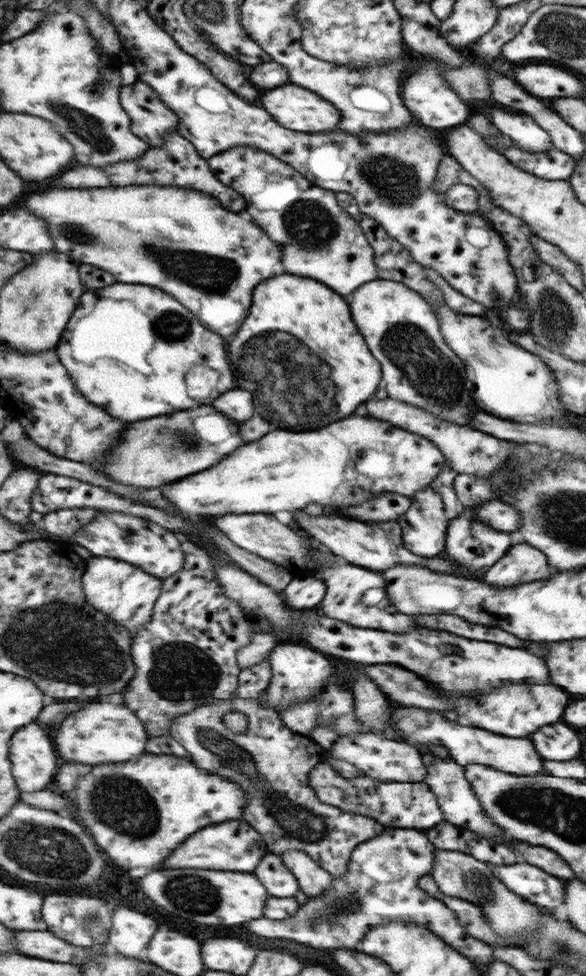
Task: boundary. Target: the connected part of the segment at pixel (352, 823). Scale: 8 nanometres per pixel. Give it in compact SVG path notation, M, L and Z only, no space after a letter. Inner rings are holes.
M219 699L193 709L192 713L175 718L170 734L188 751L191 759L205 770L238 782L248 792L247 807L243 818L263 835L265 842L275 854L288 850L306 852L314 864L319 864L333 877L343 877L348 871L351 852L359 843L377 838L384 831L383 825L371 817L343 812L341 807L323 804L310 784L310 776L317 764L327 758L327 750L309 735L301 735L290 729L281 714L269 706L263 706L257 699ZM237 711L249 717L249 728L245 732L233 732L225 723L227 713Z

